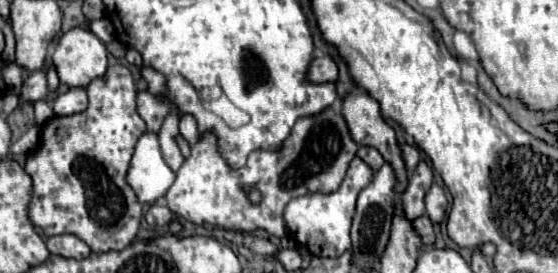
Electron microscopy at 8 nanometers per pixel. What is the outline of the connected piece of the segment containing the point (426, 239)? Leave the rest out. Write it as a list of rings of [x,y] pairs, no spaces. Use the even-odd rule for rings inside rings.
[[[429,210],[429,214],[425,214],[413,222],[415,230],[417,230],[417,232],[421,234],[421,238],[423,238],[423,244],[433,244],[433,240],[435,240],[433,226],[431,226],[431,218],[433,218],[435,214],[433,214],[433,210]],[[429,214],[431,214],[431,216],[429,216]]]

